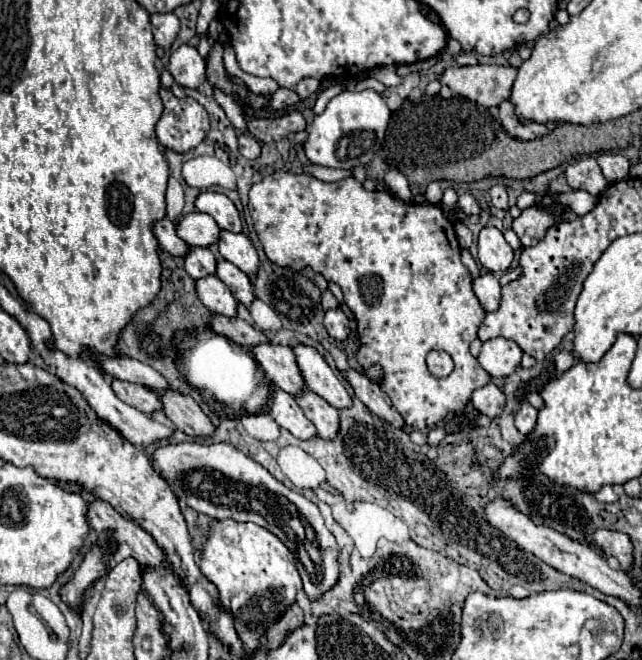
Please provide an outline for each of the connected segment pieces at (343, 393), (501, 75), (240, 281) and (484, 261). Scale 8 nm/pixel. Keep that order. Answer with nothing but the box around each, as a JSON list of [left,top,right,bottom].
[[293,345,351,409],[439,65,517,107],[215,259,255,307],[479,227,513,275]]

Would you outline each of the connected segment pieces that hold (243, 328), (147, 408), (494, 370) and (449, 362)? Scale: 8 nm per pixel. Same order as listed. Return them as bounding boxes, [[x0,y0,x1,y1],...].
[[209,313,269,349],[111,379,163,415],[477,337,523,377],[427,351,453,379]]

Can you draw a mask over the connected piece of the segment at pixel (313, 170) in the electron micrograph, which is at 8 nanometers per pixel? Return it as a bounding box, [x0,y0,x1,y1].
[303,164,352,182]

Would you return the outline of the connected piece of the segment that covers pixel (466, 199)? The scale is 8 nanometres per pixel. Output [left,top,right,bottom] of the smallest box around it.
[457,193,482,215]

